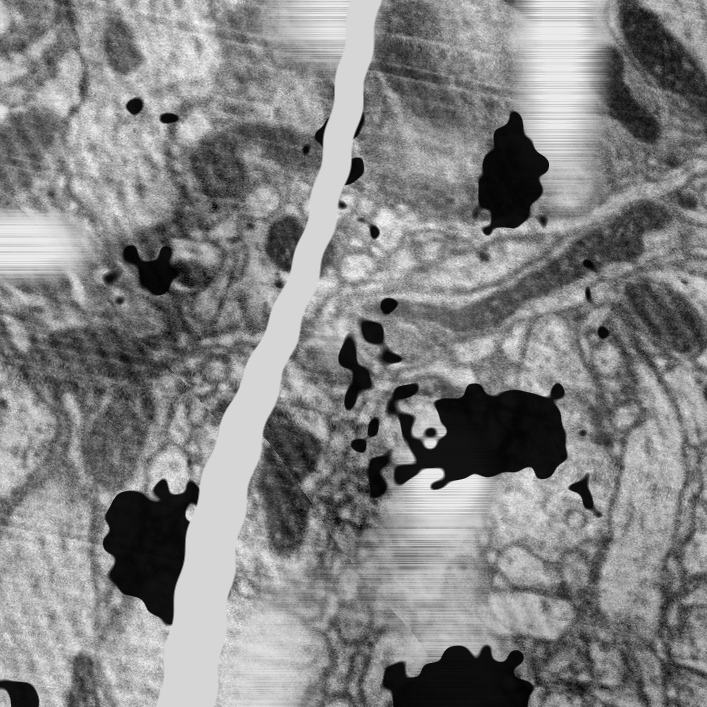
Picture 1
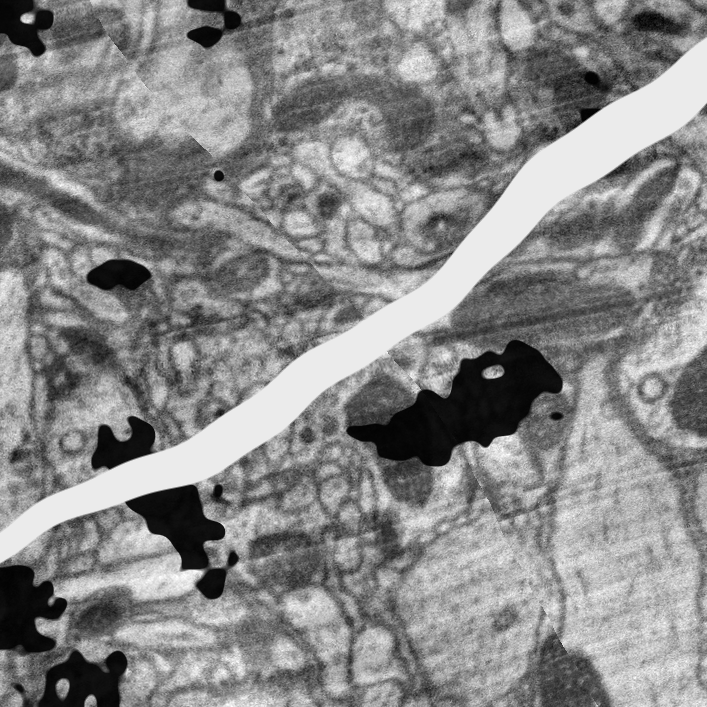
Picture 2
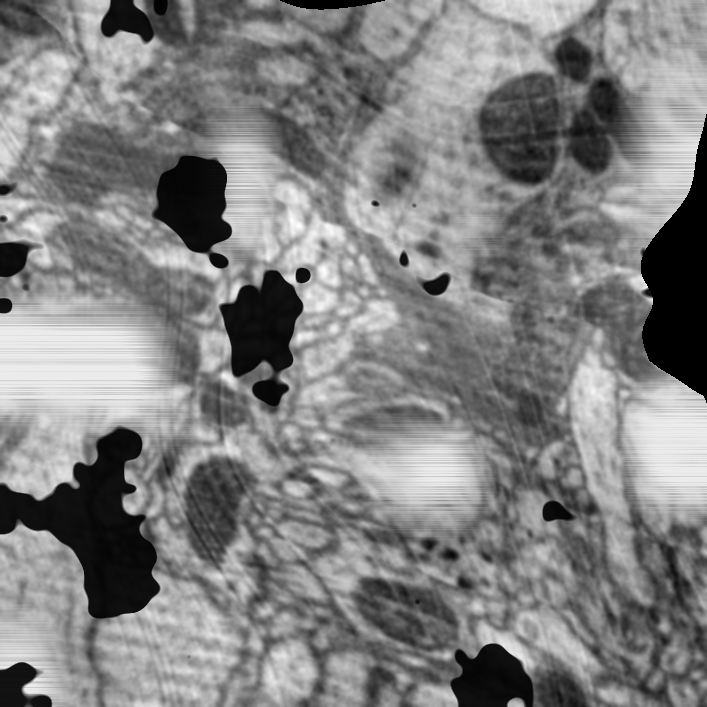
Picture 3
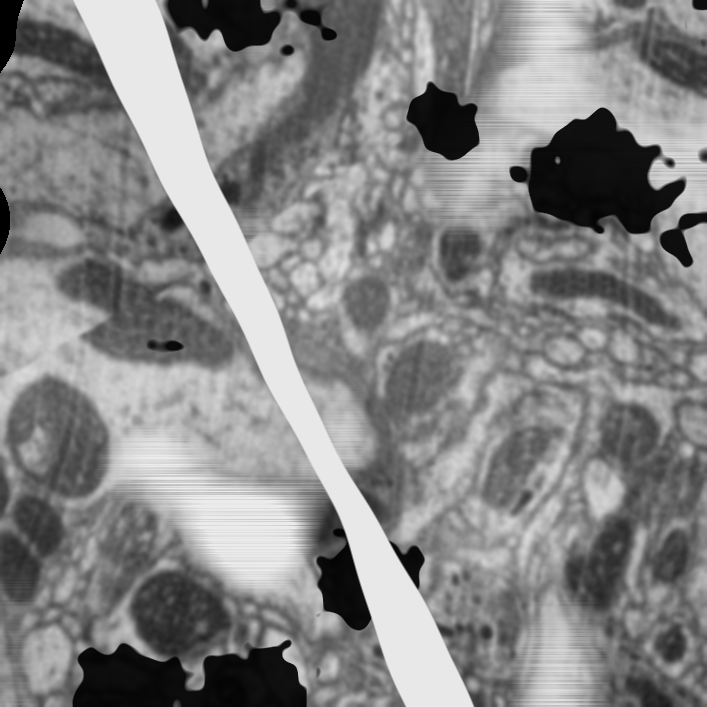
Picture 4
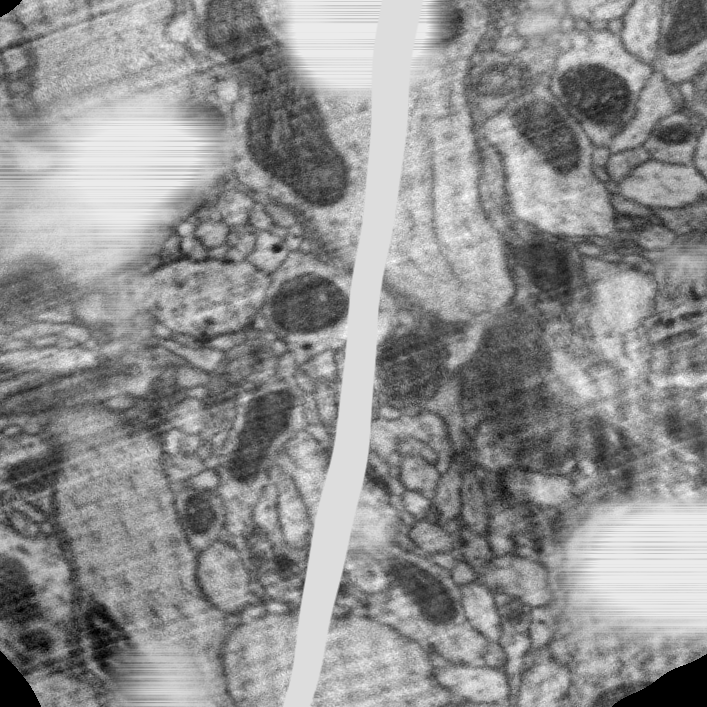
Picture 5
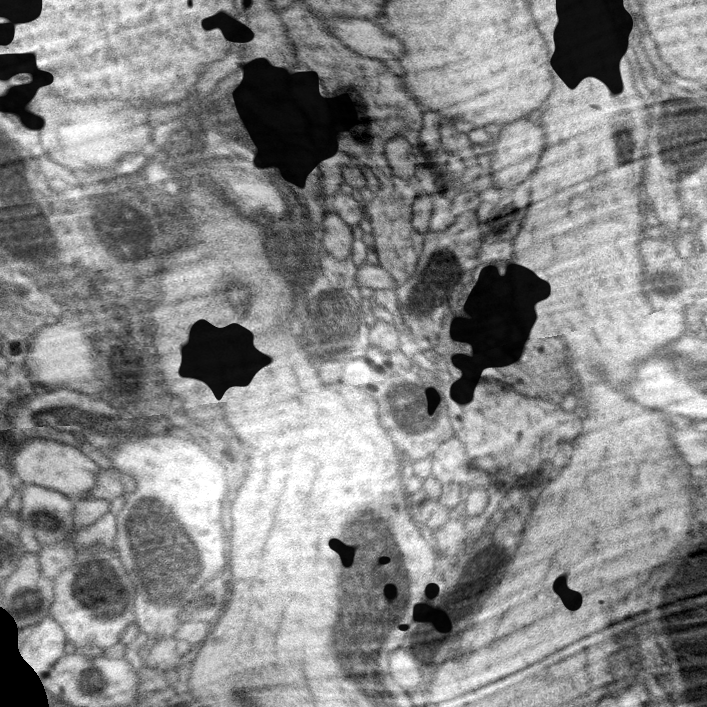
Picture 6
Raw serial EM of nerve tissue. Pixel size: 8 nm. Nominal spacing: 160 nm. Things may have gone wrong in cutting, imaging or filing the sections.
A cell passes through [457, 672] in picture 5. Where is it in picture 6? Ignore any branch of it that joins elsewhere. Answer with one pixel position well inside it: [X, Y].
[368, 40]

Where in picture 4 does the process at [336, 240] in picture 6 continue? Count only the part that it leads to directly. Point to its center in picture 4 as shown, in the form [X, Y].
[564, 351]

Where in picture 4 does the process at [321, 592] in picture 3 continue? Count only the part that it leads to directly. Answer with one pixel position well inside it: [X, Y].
[626, 352]

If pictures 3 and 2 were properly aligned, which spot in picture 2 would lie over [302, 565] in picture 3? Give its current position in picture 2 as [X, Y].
[351, 523]

